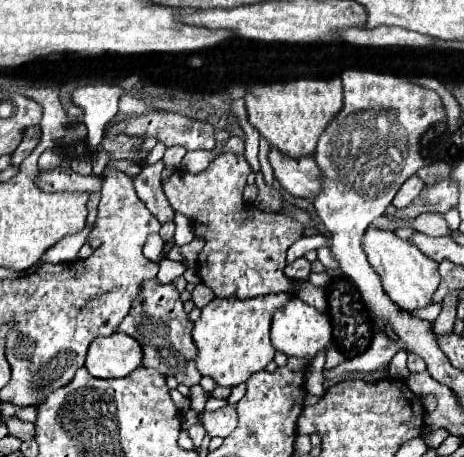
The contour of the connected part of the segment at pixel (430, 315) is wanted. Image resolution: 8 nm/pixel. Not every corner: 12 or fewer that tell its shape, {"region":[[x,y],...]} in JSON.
{"region":[[440,302],[408,312],[412,316],[433,322],[440,314]]}

